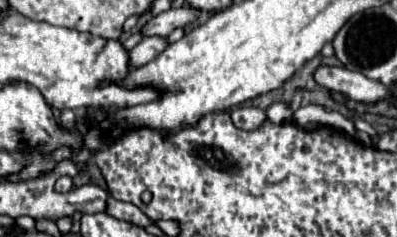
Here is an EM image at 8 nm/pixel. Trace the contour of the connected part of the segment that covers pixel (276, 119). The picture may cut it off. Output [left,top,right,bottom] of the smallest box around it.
[265,103,293,123]

